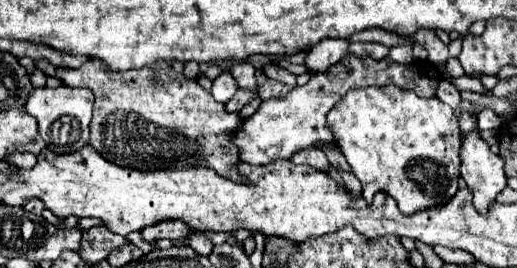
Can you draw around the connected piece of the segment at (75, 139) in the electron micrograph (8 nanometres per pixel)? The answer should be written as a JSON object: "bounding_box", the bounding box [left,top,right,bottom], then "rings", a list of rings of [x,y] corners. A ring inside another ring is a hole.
{"bounding_box":[26,88,94,154],"rings":[[[36,88],[30,92],[26,110],[38,120],[38,132],[46,148],[54,154],[72,154],[88,144],[88,124],[92,120],[94,94],[88,88]]]}

